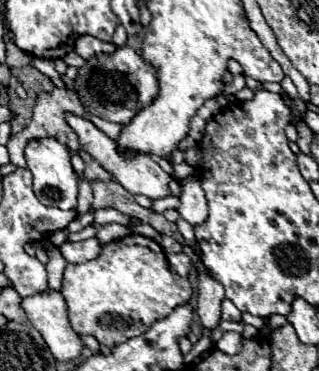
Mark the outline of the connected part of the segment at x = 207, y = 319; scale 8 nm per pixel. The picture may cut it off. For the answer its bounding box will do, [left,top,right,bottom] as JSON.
[196,266,224,330]

